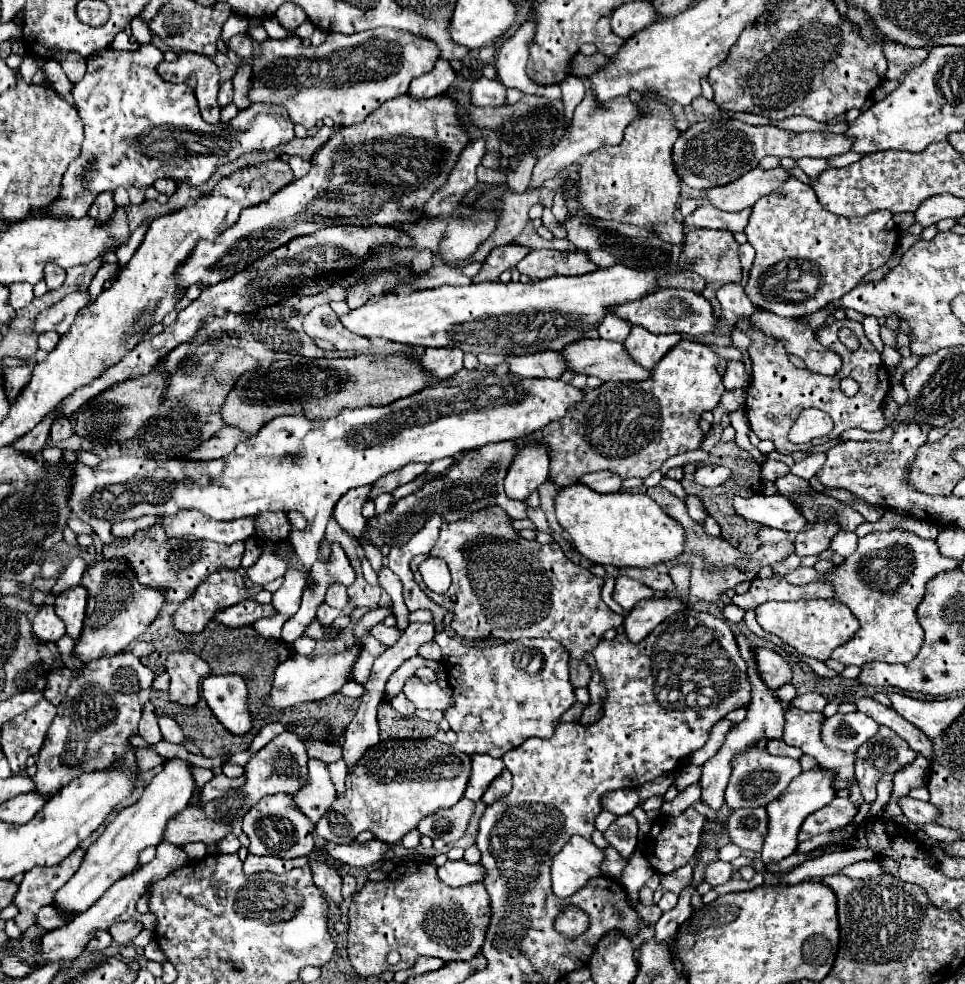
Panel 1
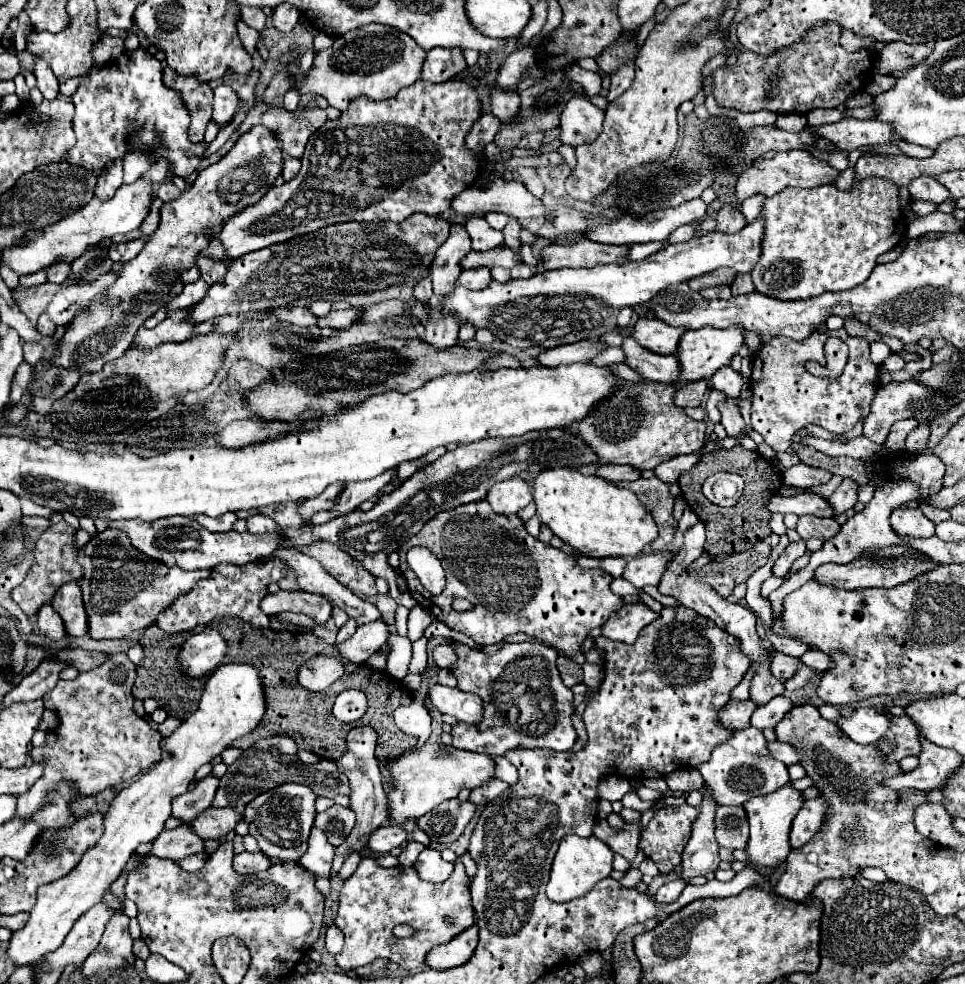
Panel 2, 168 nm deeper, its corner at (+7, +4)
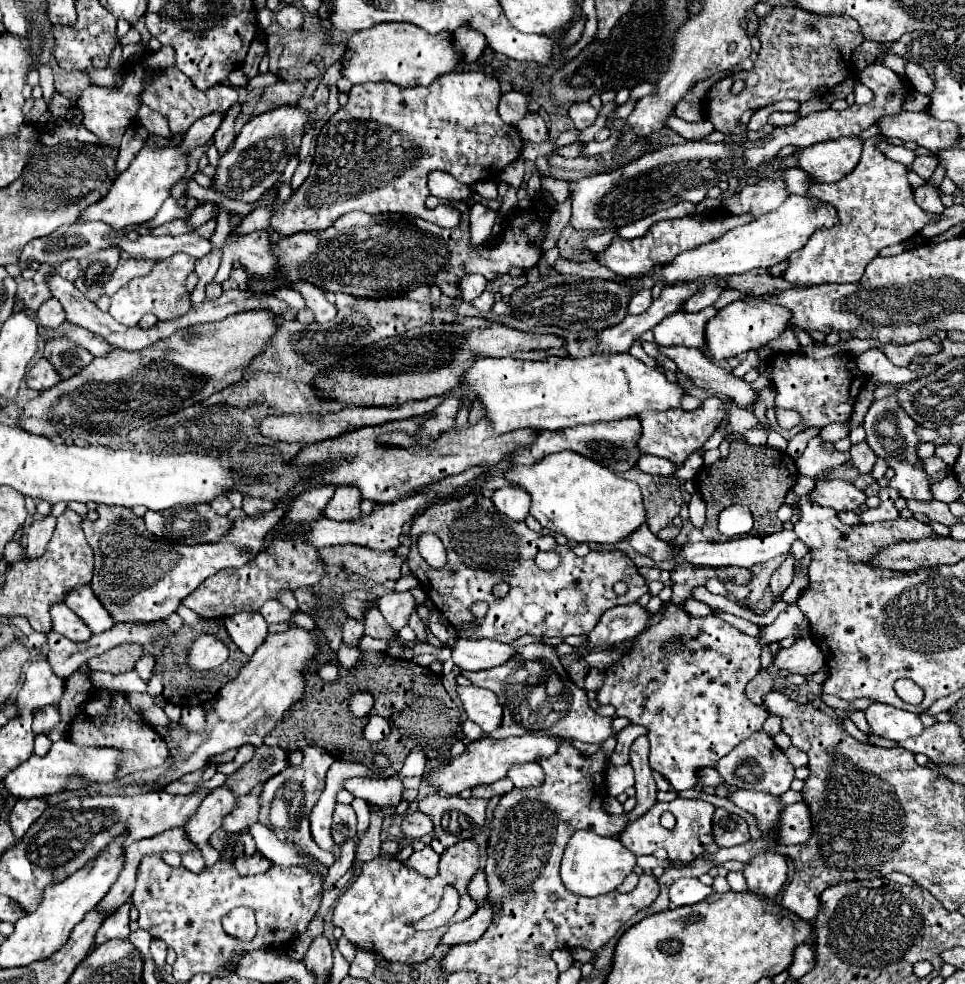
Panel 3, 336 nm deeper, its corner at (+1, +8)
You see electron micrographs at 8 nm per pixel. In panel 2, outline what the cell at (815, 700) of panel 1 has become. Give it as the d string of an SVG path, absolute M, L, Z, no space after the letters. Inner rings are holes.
M785 695L777 697L777 699L771 699L765 707L757 707L755 713L751 715L751 725L755 729L765 729L765 727L775 727L783 717L785 713L789 713L793 709L793 701Z

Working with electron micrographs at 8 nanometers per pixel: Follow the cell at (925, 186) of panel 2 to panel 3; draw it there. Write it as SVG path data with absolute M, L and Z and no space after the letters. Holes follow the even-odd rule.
M921 155L921 157L915 157L915 161L913 161L913 165L911 165L911 169L913 169L919 177L923 177L925 181L931 179L935 167L937 167L935 155Z

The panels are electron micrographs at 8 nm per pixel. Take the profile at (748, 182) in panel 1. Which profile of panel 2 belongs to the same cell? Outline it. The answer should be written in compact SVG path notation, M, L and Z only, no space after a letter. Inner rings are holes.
M785 151L777 153L769 161L757 161L751 163L737 179L735 183L735 203L741 205L745 199L753 195L763 195L763 197L773 197L785 187L817 187L817 185L827 185L837 179L839 171L829 167L825 161L819 161L811 157L807 151Z

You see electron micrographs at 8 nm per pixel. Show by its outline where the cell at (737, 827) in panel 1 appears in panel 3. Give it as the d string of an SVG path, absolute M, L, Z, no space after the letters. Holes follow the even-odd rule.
M715 809L713 815L713 837L719 847L735 847L749 841L747 823L727 809Z

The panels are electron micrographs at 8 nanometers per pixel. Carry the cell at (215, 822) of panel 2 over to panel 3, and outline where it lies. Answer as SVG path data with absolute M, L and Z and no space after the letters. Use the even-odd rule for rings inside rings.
M247 793L239 797L239 803L235 805L235 811L227 815L223 821L223 829L227 833L241 833L247 831L253 823L259 819L259 809L261 809L261 799L255 793Z

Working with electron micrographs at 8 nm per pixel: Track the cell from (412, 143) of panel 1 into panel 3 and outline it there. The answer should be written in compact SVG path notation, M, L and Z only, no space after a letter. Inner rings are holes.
M453 71L441 75L435 83L421 87L397 87L395 83L363 83L353 85L349 103L341 107L319 131L311 175L303 187L295 191L283 205L273 211L269 231L291 235L297 231L323 231L335 219L349 211L407 213L419 215L429 195L427 175L435 169L451 173L459 183L473 185L477 181L495 179L503 167L513 163L523 149L519 129L501 121L497 105L501 99L501 83L487 73Z

